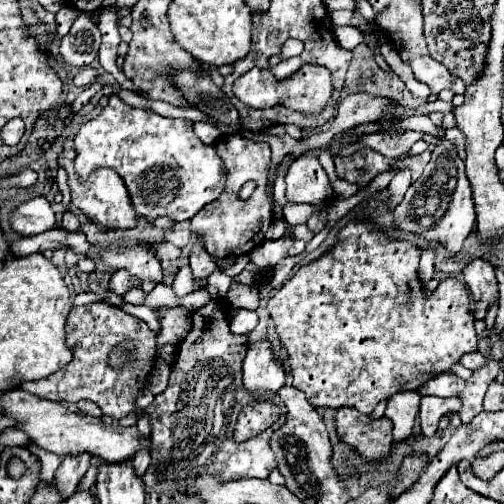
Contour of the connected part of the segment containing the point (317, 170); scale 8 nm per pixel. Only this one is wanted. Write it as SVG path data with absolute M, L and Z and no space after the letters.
M307 153L297 157L287 175L287 201L293 203L309 203L315 207L325 207L333 199L333 187L327 179L325 169L317 161L315 155Z

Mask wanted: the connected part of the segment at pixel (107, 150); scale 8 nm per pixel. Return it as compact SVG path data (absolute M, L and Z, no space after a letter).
M113 93L109 95L109 105L97 117L83 123L79 127L79 133L73 137L73 149L77 151L77 157L73 161L75 173L81 181L87 181L89 175L97 169L109 167L117 171L125 181L139 215L147 217L149 221L155 217L169 217L175 223L187 221L197 215L207 203L215 201L225 187L225 167L215 151L215 145L205 145L201 139L197 139L191 125L193 123L187 119L169 119L153 111L133 109Z

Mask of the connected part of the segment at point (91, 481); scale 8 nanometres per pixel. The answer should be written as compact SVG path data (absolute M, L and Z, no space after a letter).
M92 461L89 469L87 470L86 474L84 475L83 479L78 484L78 491L86 491L90 490L96 482L96 477L98 473L98 464L99 461Z

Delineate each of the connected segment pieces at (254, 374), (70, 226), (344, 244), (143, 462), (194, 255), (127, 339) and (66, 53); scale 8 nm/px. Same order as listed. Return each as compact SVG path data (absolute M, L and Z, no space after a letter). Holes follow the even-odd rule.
M259 341L249 347L243 361L243 385L247 391L279 391L285 385L285 371L271 353L269 341Z
M65 211L65 213L63 213L61 227L63 227L65 231L69 231L69 233L73 233L73 231L79 231L79 227L81 227L81 219L79 219L77 215L73 215L71 211Z
M353 219L339 231L335 245L327 253L323 253L319 259L313 259L311 263L299 267L297 273L289 281L285 281L281 285L281 289L267 301L267 313L271 315L271 319L275 323L275 331L279 335L279 343L287 353L285 363L293 375L293 387L301 389L313 407L327 407L327 409L355 407L359 413L369 415L379 405L379 401L387 401L391 395L395 395L399 391L419 391L419 387L425 385L429 379L433 379L441 373L447 373L453 365L457 365L461 361L461 355L477 349L475 317L473 317L473 311L469 309L471 295L469 295L465 283L449 277L449 279L443 279L431 295L427 295L425 289L421 287L419 277L417 277L419 253L421 253L419 247L411 245L409 241L391 239L383 229L377 229L373 221Z
M141 447L141 451L137 451L137 457L135 457L137 475L143 475L147 471L149 463L151 463L151 455L149 455L149 451L145 451L145 447Z
M201 239L193 245L193 251L191 251L191 257L189 257L189 259L191 259L189 265L191 265L191 271L193 271L195 291L199 291L199 289L203 289L205 279L207 279L213 271L217 271L217 263L213 261L211 255L207 255Z
M91 303L83 307L73 307L67 315L67 345L73 351L71 363L67 363L57 373L37 379L25 381L19 387L41 397L59 403L77 403L81 399L93 401L103 415L111 415L113 419L123 419L129 413L137 411L135 397L139 391L147 387L149 373L155 363L155 333L147 327L145 321L127 315L123 309L111 303ZM135 341L135 359L129 367L115 371L107 367L107 355L113 345L129 345Z
M81 13L75 19L71 31L63 37L59 51L67 63L81 67L89 65L97 57L99 45L101 45L101 33L97 23L87 13Z

